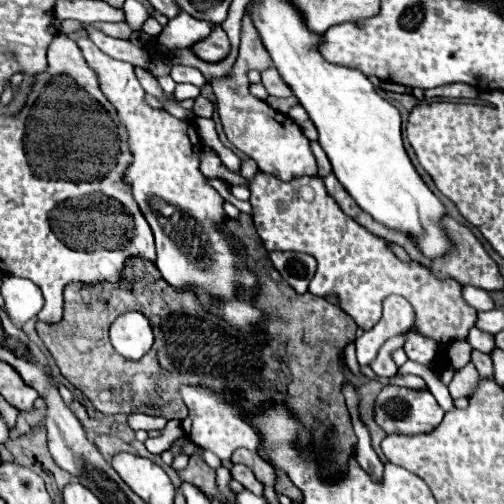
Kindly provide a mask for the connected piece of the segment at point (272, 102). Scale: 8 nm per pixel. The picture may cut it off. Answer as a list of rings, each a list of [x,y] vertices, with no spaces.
[[[268,97],[266,99],[266,103],[272,107],[272,109],[276,109],[276,111],[282,111],[282,113],[286,113],[294,103],[296,103],[296,97],[288,97],[288,99],[278,99],[278,97]]]

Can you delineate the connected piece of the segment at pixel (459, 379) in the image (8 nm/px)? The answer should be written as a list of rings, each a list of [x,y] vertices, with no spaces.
[[[468,363],[466,367],[458,369],[454,379],[452,379],[452,399],[460,399],[460,397],[470,397],[472,391],[478,387],[480,383],[480,373],[476,373],[474,365]]]

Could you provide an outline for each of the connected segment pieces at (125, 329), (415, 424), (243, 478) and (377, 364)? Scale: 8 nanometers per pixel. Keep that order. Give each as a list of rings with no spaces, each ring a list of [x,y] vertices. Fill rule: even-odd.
[[[139,311],[120,315],[109,329],[112,347],[129,360],[139,360],[146,355],[154,343],[149,320]]]
[[[386,385],[376,399],[376,423],[386,435],[420,435],[434,431],[442,421],[444,411],[430,391],[414,391],[398,385]]]
[[[234,465],[230,471],[232,471],[234,479],[236,479],[236,481],[240,481],[248,491],[252,491],[254,495],[260,495],[260,497],[264,495],[264,493],[262,493],[262,491],[264,491],[262,483],[254,477],[254,473],[252,473],[246,465]]]
[[[400,335],[400,337],[394,337],[394,339],[390,339],[390,341],[386,341],[382,347],[380,347],[380,353],[378,353],[378,357],[374,359],[374,363],[370,365],[380,377],[392,377],[394,376],[398,368],[392,359],[392,353],[402,348],[404,345],[404,337]]]

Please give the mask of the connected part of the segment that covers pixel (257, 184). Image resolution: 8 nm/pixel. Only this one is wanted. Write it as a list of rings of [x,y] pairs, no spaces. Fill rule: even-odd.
[[[259,171],[250,180],[250,203],[254,207],[254,225],[268,251],[300,251],[308,253],[318,261],[318,271],[314,281],[310,281],[310,293],[324,297],[336,293],[340,307],[356,321],[358,327],[370,329],[382,317],[384,297],[396,293],[408,299],[416,311],[414,327],[438,341],[440,355],[434,367],[448,365],[444,349],[454,339],[466,339],[468,331],[476,321],[476,309],[468,307],[462,299],[462,285],[446,279],[436,279],[426,267],[418,263],[402,263],[386,247],[386,241],[366,231],[352,217],[344,215],[336,201],[326,193],[326,187],[320,177],[298,177],[288,183],[280,181],[274,175]],[[302,187],[314,191],[312,199],[300,195]]]

